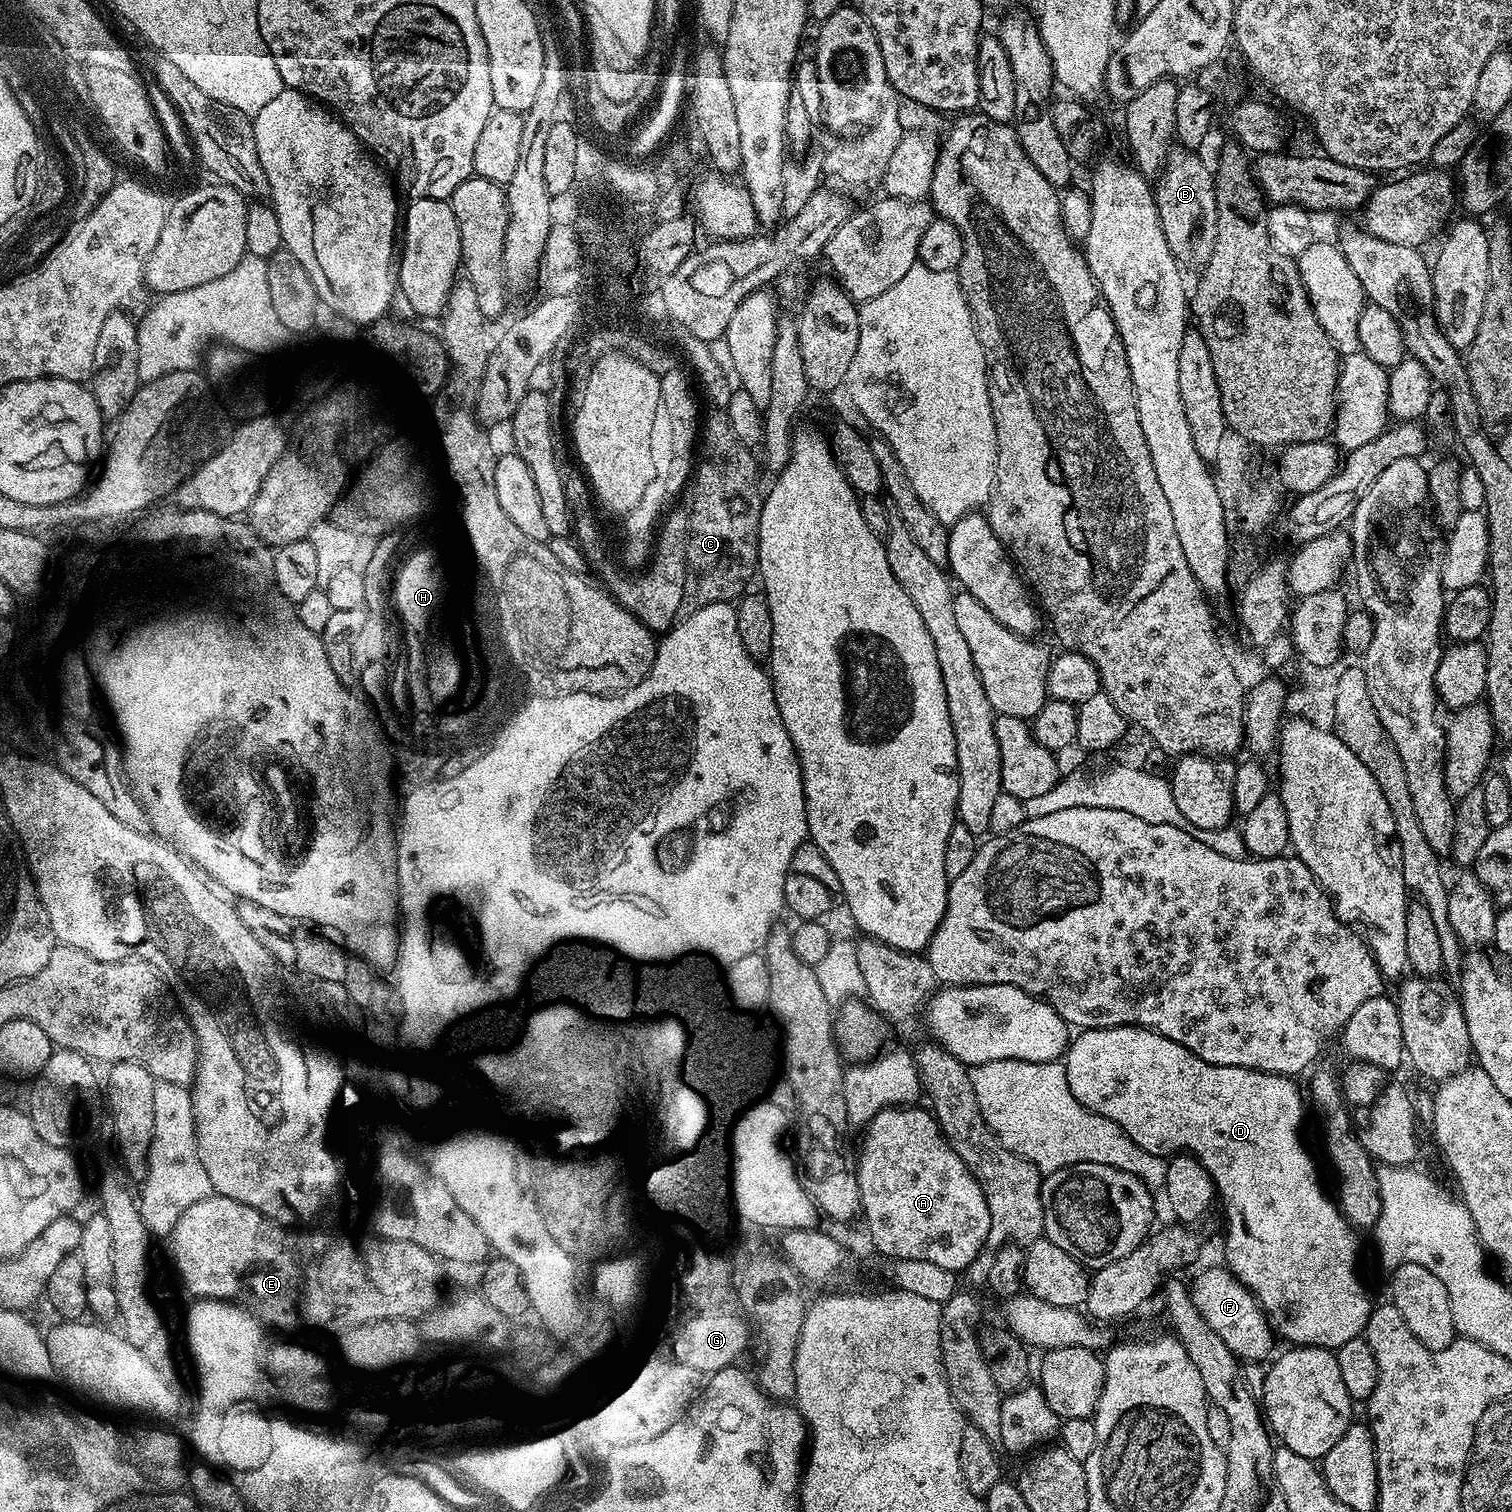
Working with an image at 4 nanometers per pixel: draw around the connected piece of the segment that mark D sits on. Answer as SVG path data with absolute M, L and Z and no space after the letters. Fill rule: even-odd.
M1131 1024L1122 1026L1121 1028L1085 1028L1077 1031L1075 1035L1071 1037L1068 1045L1066 1055L1062 1060L1064 1069L1066 1070L1066 1082L1070 1082L1070 1094L1074 1094L1074 1098L1078 1098L1078 1102L1083 1108L1089 1108L1094 1114L1102 1114L1102 1118L1110 1118L1114 1122L1118 1122L1118 1126L1122 1126L1122 1130L1135 1142L1138 1146L1142 1146L1142 1150L1150 1150L1150 1154L1158 1154L1165 1158L1171 1158L1177 1154L1194 1154L1196 1159L1202 1162L1202 1166L1210 1174L1210 1178L1216 1184L1216 1194L1219 1203L1224 1203L1224 1216L1228 1219L1228 1233L1224 1236L1224 1260L1228 1271L1234 1273L1239 1280L1249 1288L1249 1290L1255 1294L1256 1300L1260 1303L1264 1313L1268 1315L1268 1322L1272 1325L1272 1331L1277 1337L1280 1336L1284 1340L1289 1340L1287 1343L1292 1346L1303 1346L1305 1348L1327 1348L1329 1350L1335 1350L1340 1348L1346 1342L1363 1337L1364 1327L1366 1322L1370 1318L1372 1309L1374 1307L1374 1300L1368 1297L1368 1292L1364 1289L1364 1284L1360 1281L1360 1276L1356 1273L1356 1255L1360 1252L1360 1240L1358 1237L1357 1229L1353 1228L1349 1224L1348 1219L1340 1213L1337 1201L1332 1200L1324 1193L1324 1188L1320 1185L1320 1176L1316 1173L1316 1164L1312 1161L1310 1153L1304 1149L1304 1144L1300 1141L1300 1123L1304 1120L1304 1100L1300 1097L1300 1092L1296 1089L1297 1081L1291 1076L1279 1076L1278 1074L1270 1074L1269 1072L1259 1072L1258 1070L1250 1070L1249 1068L1239 1068L1238 1066L1218 1066L1217 1064L1211 1064L1206 1062L1202 1058L1198 1058L1190 1050L1186 1050L1186 1046L1182 1046L1178 1042L1174 1042L1170 1038L1166 1038L1162 1034L1152 1032L1149 1028L1137 1028Z

